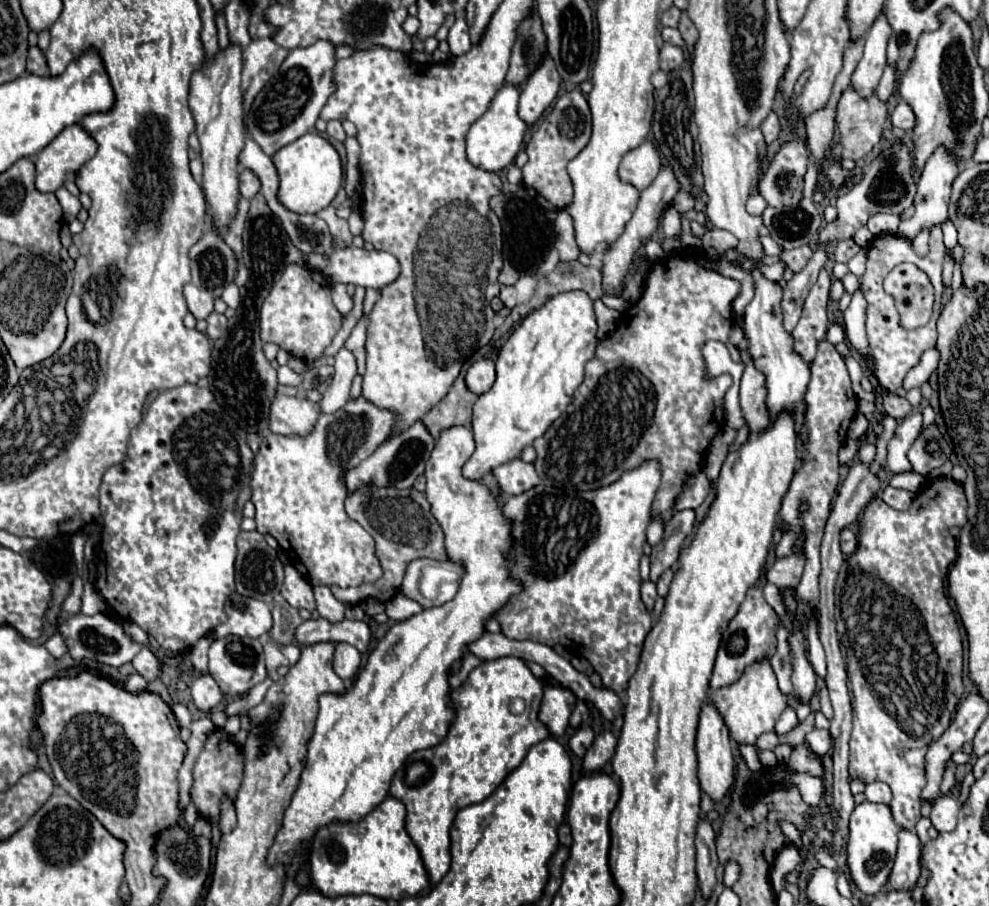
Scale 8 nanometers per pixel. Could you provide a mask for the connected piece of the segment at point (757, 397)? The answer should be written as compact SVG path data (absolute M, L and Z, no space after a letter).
M747 364L741 378L741 410L749 434L759 434L769 428L767 408L763 406L763 374Z

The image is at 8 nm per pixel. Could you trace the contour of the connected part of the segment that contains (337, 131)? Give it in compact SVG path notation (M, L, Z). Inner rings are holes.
M331 120L331 122L327 122L327 134L331 136L331 138L335 138L335 140L339 140L339 142L345 142L345 130L343 130L343 126L341 126L341 122L337 122L337 120Z

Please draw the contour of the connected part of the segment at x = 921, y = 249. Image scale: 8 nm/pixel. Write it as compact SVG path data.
M923 230L915 240L913 240L913 250L919 258L925 258L929 252L929 232Z

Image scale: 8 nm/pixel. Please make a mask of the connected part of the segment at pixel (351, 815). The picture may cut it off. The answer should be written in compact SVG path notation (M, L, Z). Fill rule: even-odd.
M467 426L445 428L437 438L425 468L431 512L443 526L449 560L463 562L467 570L459 592L451 602L435 606L431 610L423 610L421 614L415 614L413 618L395 624L379 642L379 646L369 654L365 668L345 694L323 694L319 698L319 716L315 724L315 734L309 742L307 764L301 774L299 788L285 812L283 828L277 834L275 844L271 846L267 860L269 864L289 864L293 854L299 850L301 842L311 840L319 826L325 826L333 820L353 822L369 814L387 796L393 774L401 768L405 758L417 750L433 748L445 738L447 726L453 720L453 708L449 702L451 692L447 684L447 670L451 662L463 656L467 642L473 642L475 638L479 638L479 634L485 632L485 620L491 618L491 614L499 610L511 594L519 592L519 586L515 586L515 582L507 578L507 554L503 554L503 550L507 550L507 522L503 522L499 502L497 498L491 498L491 490L487 486L483 486L481 482L465 480L461 476L461 468L473 454L473 450L473 432Z

